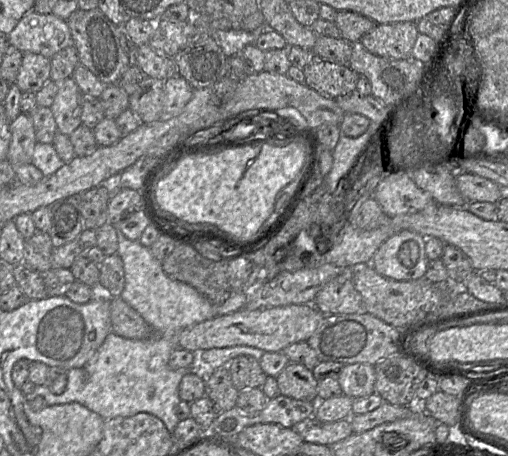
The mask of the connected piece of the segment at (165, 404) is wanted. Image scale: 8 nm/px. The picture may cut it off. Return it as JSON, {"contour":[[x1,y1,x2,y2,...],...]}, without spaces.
{"contour":[[116,228,116,232,118,238,117,254,122,259,125,275,124,288,120,298,136,310,151,327,151,336,146,339,133,340,110,332,83,367,72,368,66,372,67,385,63,393,59,395,52,393,46,384,35,385,33,392,25,395,25,398,31,401,35,397,41,396,47,406,77,402,97,413,104,420,115,417,130,417,137,413,149,413,159,418,172,434,179,423,176,415,176,407,181,401,179,384,187,373,192,372,191,369,173,370,168,364,171,352,178,348,180,332,203,321,243,309,249,300,249,291,252,290,256,281,248,285,245,290,232,288,232,295,222,305,212,304,192,286,169,278,164,273,161,262,139,240,128,239,118,228]]}

